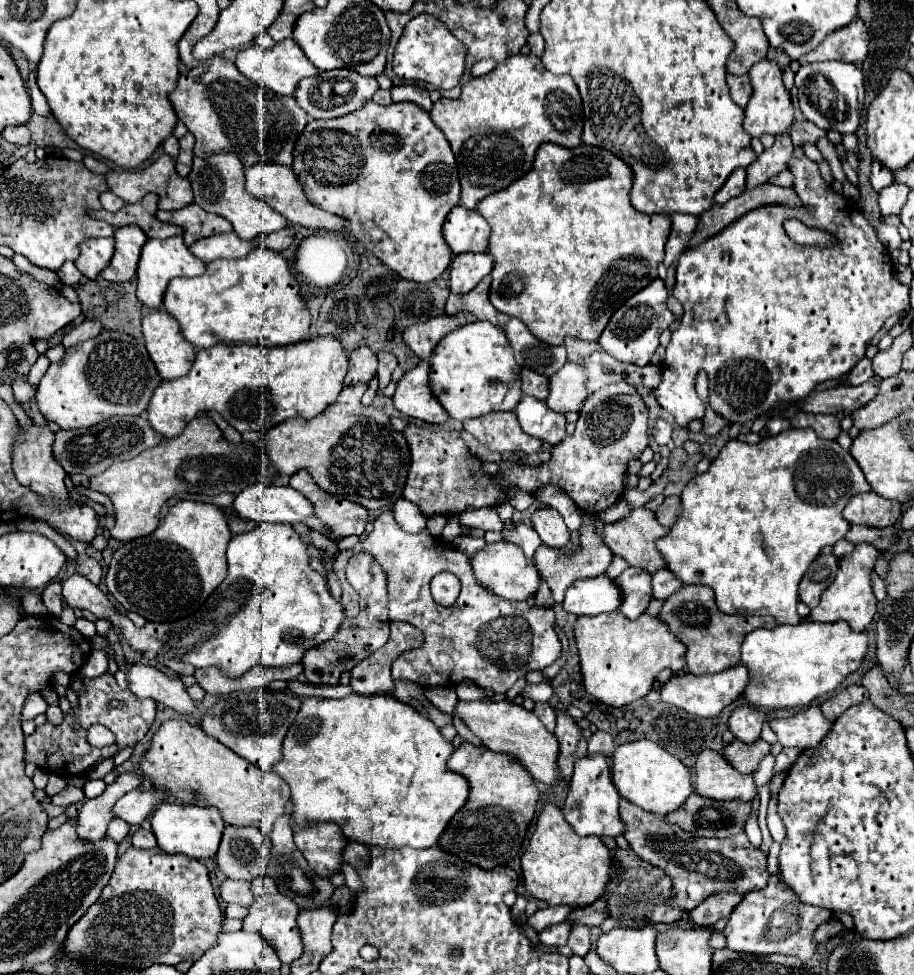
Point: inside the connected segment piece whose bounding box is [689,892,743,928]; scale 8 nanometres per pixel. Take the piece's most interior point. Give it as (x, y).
(719, 906)

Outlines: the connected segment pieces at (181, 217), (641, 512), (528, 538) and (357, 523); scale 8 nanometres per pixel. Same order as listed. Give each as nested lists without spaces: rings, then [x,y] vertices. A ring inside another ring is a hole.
[[[195,202],[189,204],[189,206],[185,206],[185,208],[181,208],[181,210],[173,210],[173,212],[159,210],[157,212],[157,218],[161,222],[181,226],[185,230],[183,238],[185,238],[185,244],[187,246],[195,244],[201,238],[209,238],[209,236],[223,234],[223,232],[231,232],[233,230],[231,224],[223,216],[209,214],[209,212],[201,210]]]
[[[637,508],[627,518],[621,518],[613,524],[605,524],[603,542],[613,550],[615,556],[621,556],[629,566],[637,566],[637,568],[643,568],[647,572],[655,572],[655,570],[661,570],[665,566],[663,558],[655,550],[655,540],[665,536],[667,532],[669,532],[669,528],[663,528],[661,524],[657,524],[655,514],[651,510]]]
[[[517,524],[515,530],[503,530],[503,540],[517,544],[529,560],[533,560],[535,550],[541,546],[537,532],[533,528],[527,528],[525,524]]]
[[[299,470],[295,476],[291,476],[289,486],[301,492],[313,504],[315,516],[323,522],[323,528],[329,532],[333,542],[363,534],[367,524],[367,510],[363,506],[323,492],[311,480],[307,470]]]

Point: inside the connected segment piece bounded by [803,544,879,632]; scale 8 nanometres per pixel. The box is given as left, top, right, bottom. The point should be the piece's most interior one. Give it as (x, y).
(849, 597)

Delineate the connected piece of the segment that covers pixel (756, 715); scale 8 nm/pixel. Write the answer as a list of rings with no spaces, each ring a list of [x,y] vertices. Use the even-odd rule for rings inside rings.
[[[741,706],[741,708],[733,710],[733,714],[729,718],[729,730],[733,732],[733,736],[737,740],[751,744],[751,742],[759,740],[763,722],[765,722],[763,710],[751,708],[751,706]]]

